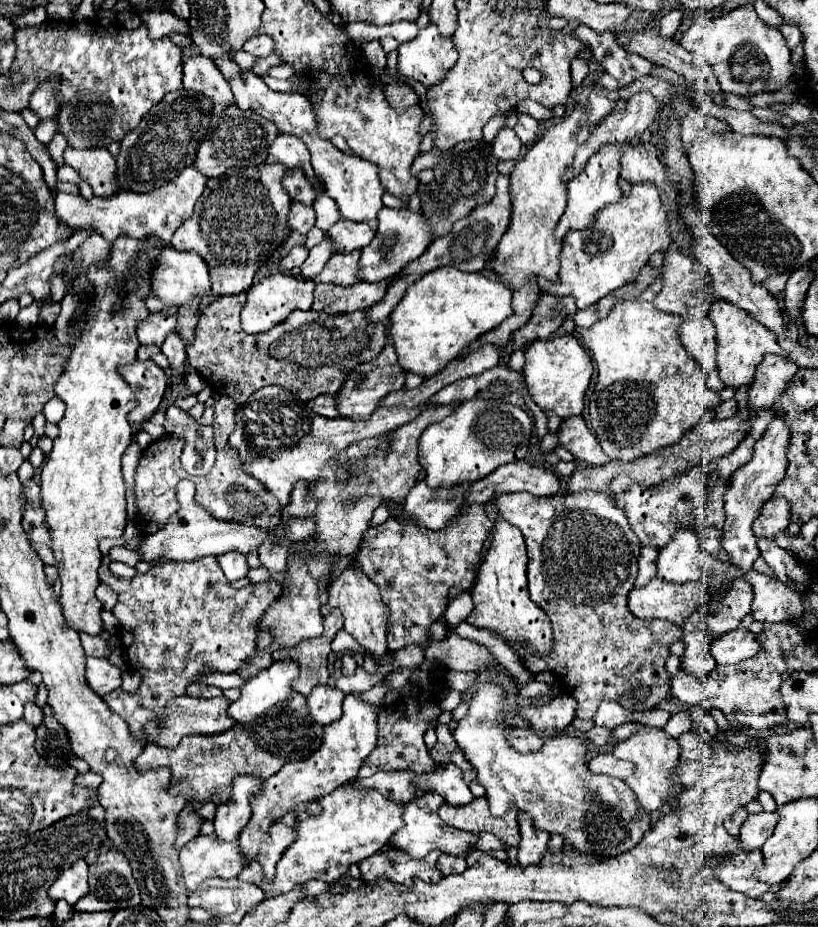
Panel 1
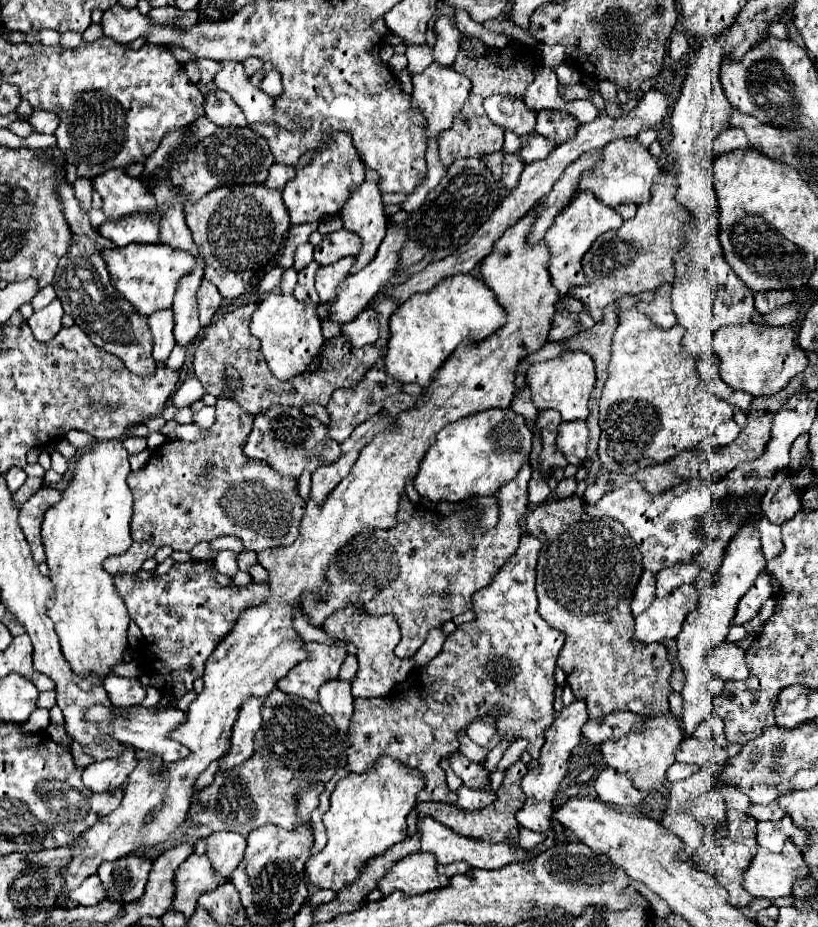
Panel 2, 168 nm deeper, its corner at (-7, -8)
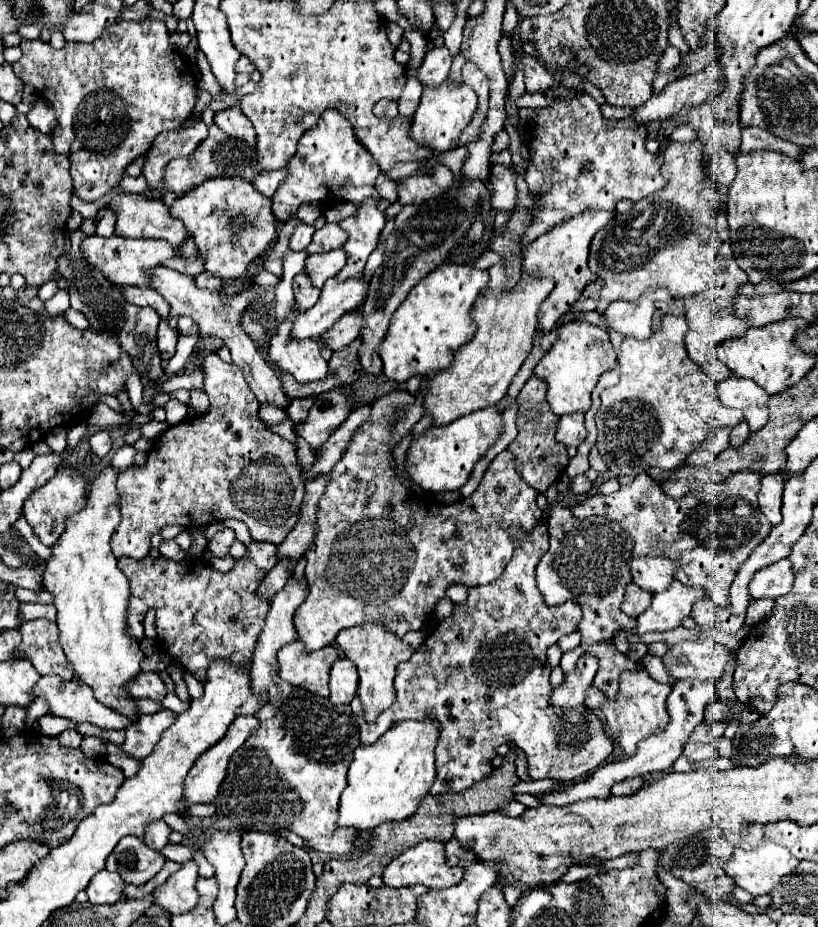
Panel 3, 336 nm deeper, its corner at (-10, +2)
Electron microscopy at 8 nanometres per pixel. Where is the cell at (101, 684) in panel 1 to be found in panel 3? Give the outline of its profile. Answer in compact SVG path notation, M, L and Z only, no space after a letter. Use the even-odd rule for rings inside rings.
M140 671L132 681L124 685L124 689L132 697L150 697L152 701L162 701L162 697L166 695L166 687L158 673Z

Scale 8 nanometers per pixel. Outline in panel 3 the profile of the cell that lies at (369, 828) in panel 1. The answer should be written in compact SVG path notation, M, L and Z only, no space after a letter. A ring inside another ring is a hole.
M432 719L400 721L392 725L376 745L358 747L348 769L348 787L338 803L338 825L366 831L412 817L436 777L434 747L438 729L440 725Z

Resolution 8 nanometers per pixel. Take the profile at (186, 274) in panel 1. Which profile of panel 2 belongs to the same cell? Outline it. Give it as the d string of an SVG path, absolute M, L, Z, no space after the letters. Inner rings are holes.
M131 243L127 247L103 249L103 261L111 271L111 283L141 315L151 315L161 309L171 309L177 281L195 267L195 259L187 251L171 249L167 245L141 245Z

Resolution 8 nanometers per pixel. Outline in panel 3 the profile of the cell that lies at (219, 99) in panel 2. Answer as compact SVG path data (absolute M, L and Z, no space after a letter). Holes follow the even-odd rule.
M238 105L224 109L224 111L218 111L214 115L214 123L224 133L230 133L232 137L242 137L248 145L254 145L254 127L250 125L248 117L242 113L242 109Z

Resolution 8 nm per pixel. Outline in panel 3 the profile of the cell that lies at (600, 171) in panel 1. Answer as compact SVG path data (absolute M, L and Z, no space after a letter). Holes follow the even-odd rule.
M586 209L578 215L574 215L572 219L552 227L550 231L546 231L542 237L538 237L536 241L526 245L526 255L524 255L524 263L522 263L522 271L524 273L538 273L538 277L552 277L556 283L556 289L550 293L550 297L546 297L546 301L542 303L542 309L538 311L538 321L540 321L540 329L550 331L558 319L570 309L570 305L580 297L582 289L596 281L596 273L592 273L586 265L588 261L588 247L592 237L614 217L614 211L604 211L604 209Z

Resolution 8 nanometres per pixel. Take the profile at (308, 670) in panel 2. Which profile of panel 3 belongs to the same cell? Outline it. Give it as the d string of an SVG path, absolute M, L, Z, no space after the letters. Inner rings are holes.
M294 641L278 651L278 675L296 687L328 697L328 673L340 659L334 647L322 647L306 653L302 641Z

